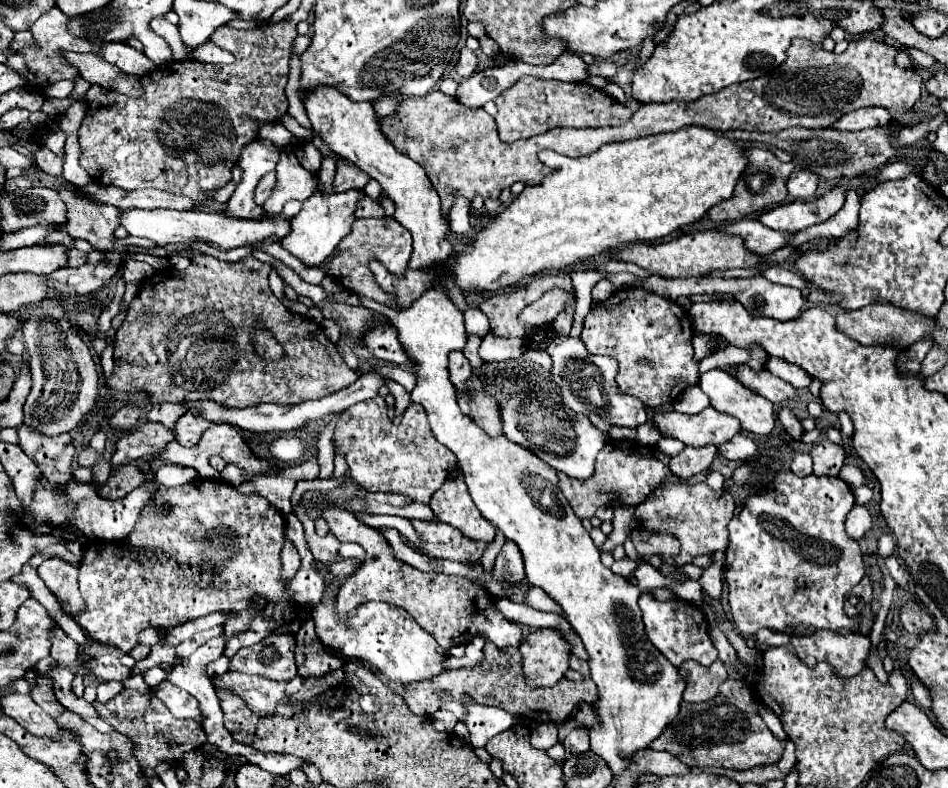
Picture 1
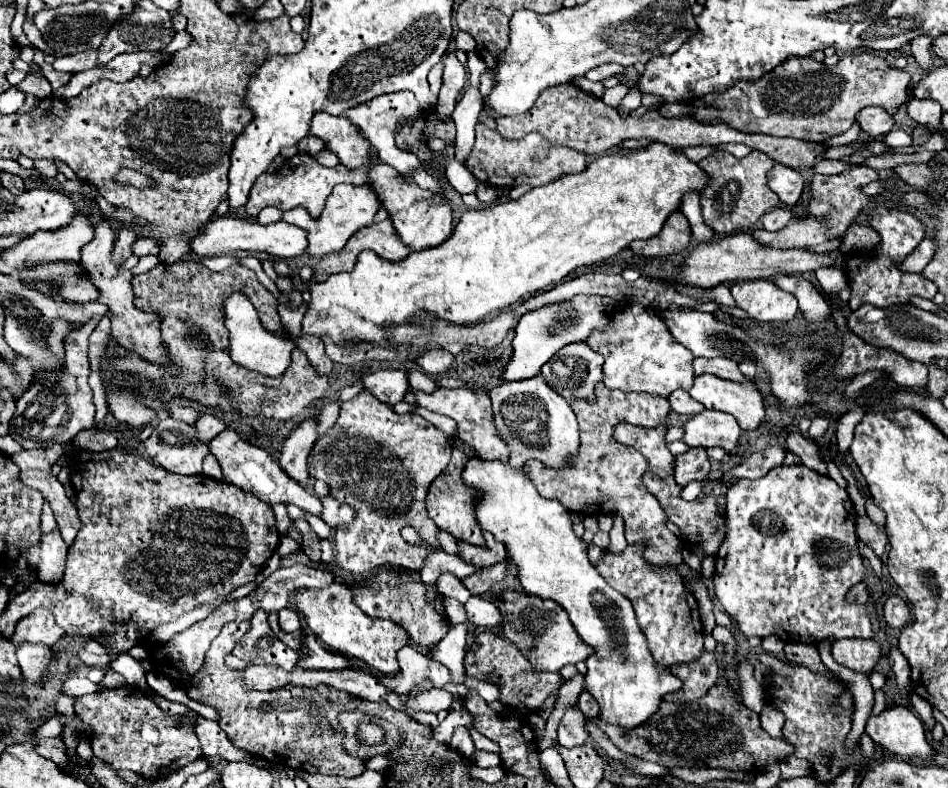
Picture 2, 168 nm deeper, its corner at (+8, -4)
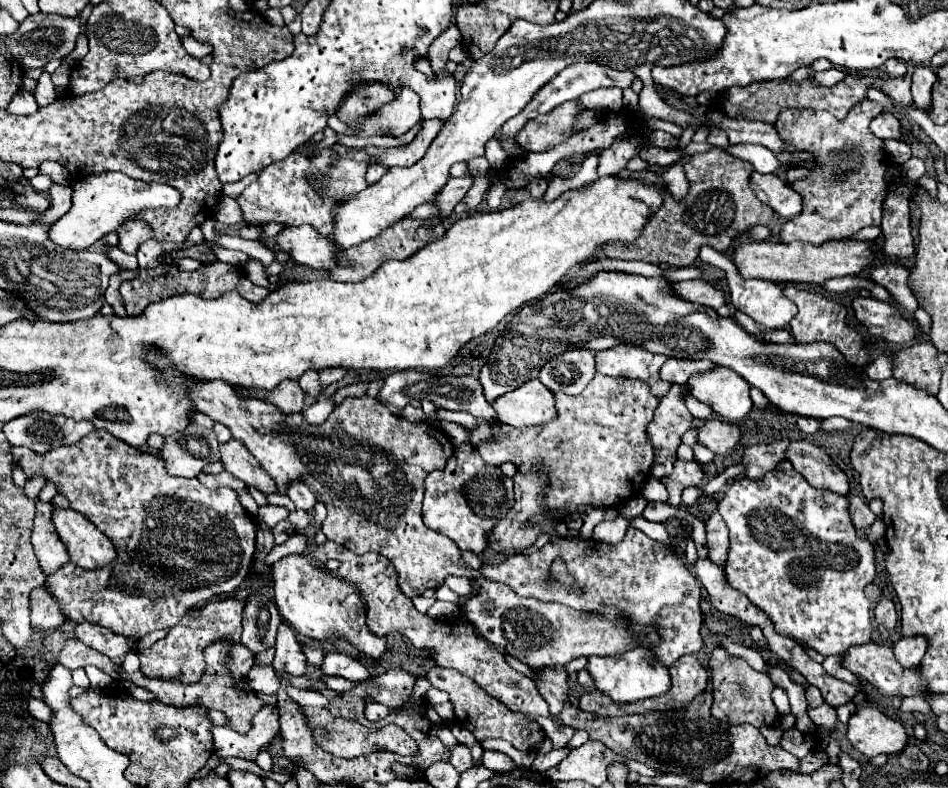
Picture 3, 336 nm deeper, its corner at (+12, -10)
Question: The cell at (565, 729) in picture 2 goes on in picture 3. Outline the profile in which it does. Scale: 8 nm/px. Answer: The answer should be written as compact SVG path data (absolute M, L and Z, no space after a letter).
M541 667L535 669L535 677L533 677L539 695L543 695L543 699L549 705L549 711L553 715L561 713L565 699L569 697L569 685L567 685L567 671L565 667Z

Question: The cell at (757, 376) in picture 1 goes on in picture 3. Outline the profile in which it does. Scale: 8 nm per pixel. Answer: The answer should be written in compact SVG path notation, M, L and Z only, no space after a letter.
M667 359L667 363L661 367L661 379L685 385L693 373L709 371L713 367L715 365L709 359Z

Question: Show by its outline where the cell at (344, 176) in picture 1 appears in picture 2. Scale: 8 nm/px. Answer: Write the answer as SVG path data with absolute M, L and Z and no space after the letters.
M297 153L293 159L287 159L281 169L277 169L275 173L263 173L255 181L255 185L251 189L251 195L249 195L249 201L245 205L245 211L251 217L257 217L263 207L279 207L281 211L287 211L287 209L293 209L293 207L301 205L313 217L319 217L319 213L321 213L321 209L325 205L325 199L329 197L329 193L333 191L335 185L339 185L339 183L365 185L367 183L365 175L367 175L365 169L353 169L351 171L351 169L343 169L343 165L327 169L327 167L319 165L307 153Z

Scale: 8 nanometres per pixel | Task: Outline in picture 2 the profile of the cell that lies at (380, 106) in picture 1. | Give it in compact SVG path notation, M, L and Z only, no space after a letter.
M401 91L401 93L389 93L389 95L381 95L373 101L367 101L365 105L357 105L353 109L349 109L345 115L359 127L359 131L369 139L369 143L373 145L373 149L379 153L379 157L389 163L391 167L395 167L399 173L405 173L405 175L411 175L413 183L417 183L421 189L425 191L431 191L431 193L437 193L441 197L445 197L445 189L441 187L441 183L431 177L427 173L427 169L421 165L421 161L413 155L413 153L407 153L407 151L401 151L397 149L395 145L395 133L401 129L401 123L409 117L415 117L417 111L421 111L421 107L417 105L417 99L413 93L409 91Z

